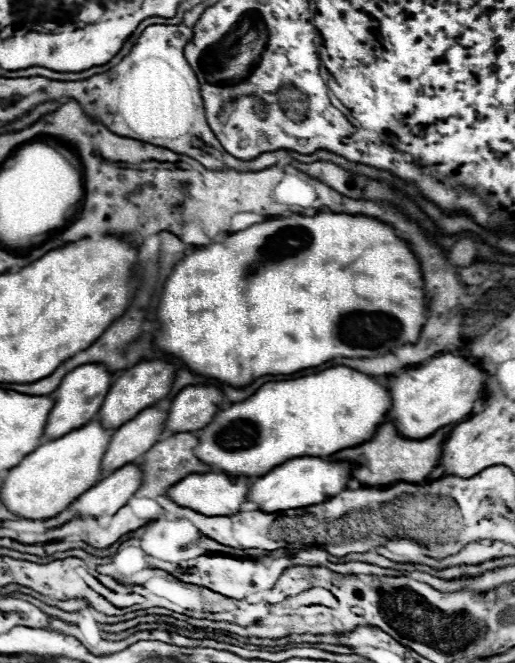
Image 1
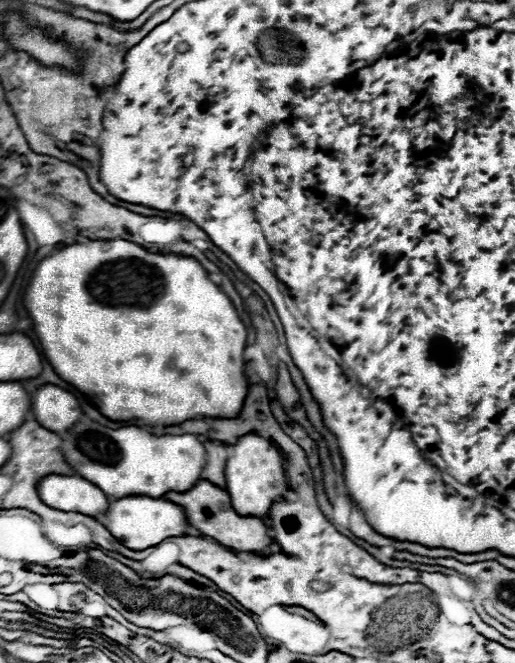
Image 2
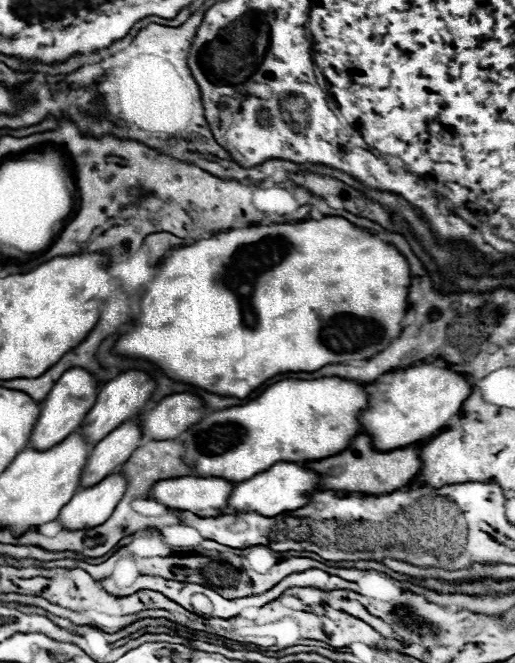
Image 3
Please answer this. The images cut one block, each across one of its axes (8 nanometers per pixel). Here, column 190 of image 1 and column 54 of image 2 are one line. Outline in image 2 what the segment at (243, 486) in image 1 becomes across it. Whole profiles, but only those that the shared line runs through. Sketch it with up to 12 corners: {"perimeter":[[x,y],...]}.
{"perimeter":[[46,476],[36,488],[54,510],[94,516],[108,496],[80,476]]}

